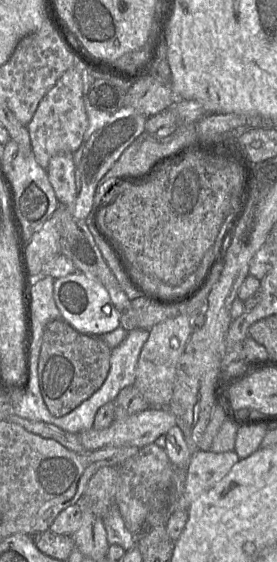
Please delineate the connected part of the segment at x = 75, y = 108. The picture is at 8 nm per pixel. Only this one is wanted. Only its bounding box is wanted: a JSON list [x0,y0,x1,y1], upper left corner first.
[27,64,89,169]

